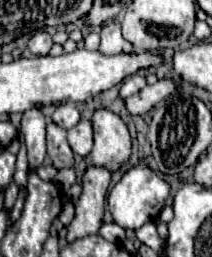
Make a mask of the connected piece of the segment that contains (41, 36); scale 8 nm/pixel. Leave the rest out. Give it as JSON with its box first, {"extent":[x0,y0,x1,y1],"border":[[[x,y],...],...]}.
{"extent":[27,30,53,56],"border":[[[39,30],[35,32],[29,42],[27,42],[27,48],[31,50],[31,54],[37,54],[37,56],[47,56],[49,50],[53,46],[53,40],[51,40],[51,34],[45,32],[45,30]]]}

